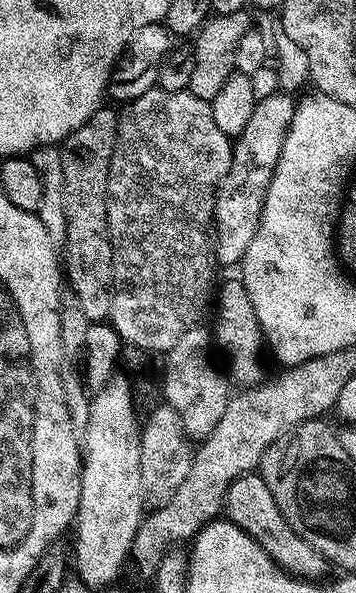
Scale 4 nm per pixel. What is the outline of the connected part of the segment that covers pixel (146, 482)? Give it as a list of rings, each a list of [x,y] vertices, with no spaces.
[[[159,404],[141,426],[139,436],[139,455],[141,456],[141,488],[146,505],[158,508],[177,492],[181,480],[189,476],[193,457],[193,442],[183,431],[179,414],[172,406]]]

